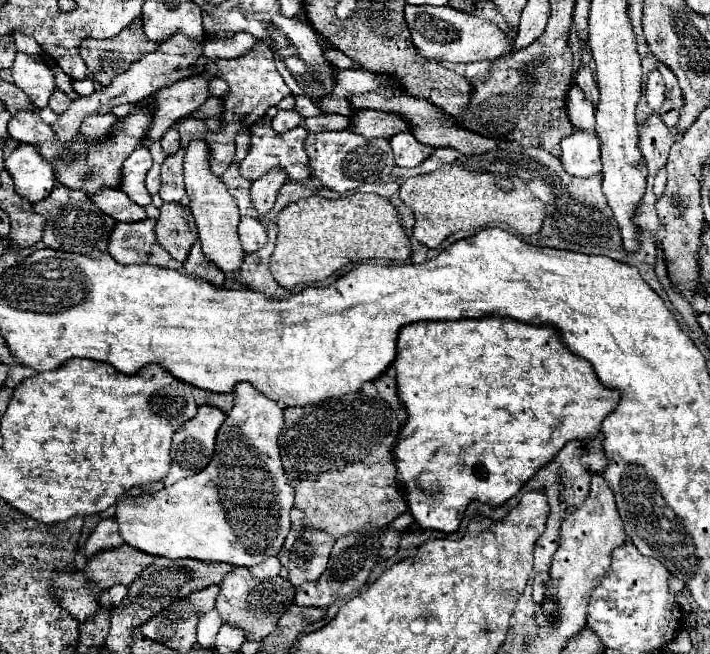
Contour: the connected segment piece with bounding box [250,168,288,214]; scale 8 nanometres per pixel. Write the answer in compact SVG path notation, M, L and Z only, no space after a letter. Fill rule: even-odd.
M274 168L274 172L266 172L266 176L258 178L252 182L250 188L250 196L252 196L252 204L260 214L266 214L278 196L278 190L288 182L286 172L278 172L278 168Z

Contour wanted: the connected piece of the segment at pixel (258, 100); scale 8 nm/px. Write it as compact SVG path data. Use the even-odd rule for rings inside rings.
M260 40L256 42L256 52L248 52L244 56L232 58L232 60L218 60L218 78L226 80L230 84L230 92L224 96L224 114L222 114L222 130L220 132L210 132L206 128L206 124L202 122L202 126L196 132L190 132L188 138L196 138L196 136L206 136L210 150L212 150L212 172L214 174L224 174L224 170L232 164L234 160L234 138L238 134L240 128L250 128L256 120L260 120L270 106L276 106L282 98L290 96L290 90L286 88L286 82L282 80L282 76L276 70L272 52L266 44L262 44Z

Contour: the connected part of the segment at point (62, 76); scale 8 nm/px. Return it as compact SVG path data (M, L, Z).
M52 66L52 72L54 72L54 78L56 78L56 88L60 88L62 92L66 92L66 94L68 94L68 98L70 98L70 100L74 100L72 78L70 78L66 72L62 72L62 68L58 68L58 66Z

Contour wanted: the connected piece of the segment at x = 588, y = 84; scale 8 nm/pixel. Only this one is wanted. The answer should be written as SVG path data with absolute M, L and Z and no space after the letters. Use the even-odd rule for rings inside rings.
M588 66L578 68L578 72L576 72L576 84L586 92L586 98L596 106L598 104L598 86L596 86L594 74L592 74L592 70Z

